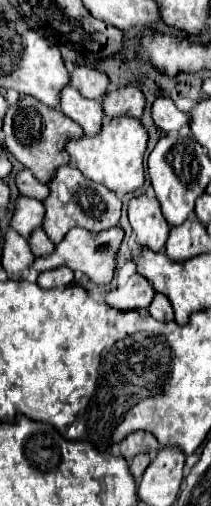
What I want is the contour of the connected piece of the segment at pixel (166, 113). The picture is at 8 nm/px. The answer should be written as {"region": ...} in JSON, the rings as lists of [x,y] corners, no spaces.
{"region":[[[157,98],[151,106],[151,118],[165,132],[175,132],[189,122],[189,114],[177,110],[171,98]]]}

